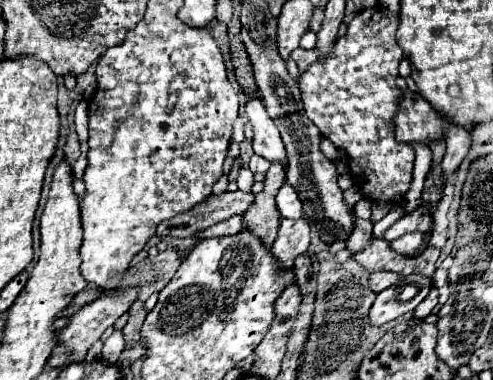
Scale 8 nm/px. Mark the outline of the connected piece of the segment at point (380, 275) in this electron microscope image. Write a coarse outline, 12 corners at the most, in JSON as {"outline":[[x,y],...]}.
{"outline":[[376,271],[370,275],[370,289],[380,293],[398,281],[398,273]]}

